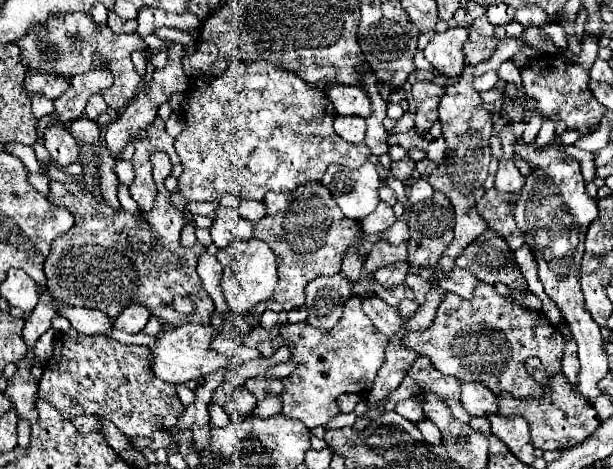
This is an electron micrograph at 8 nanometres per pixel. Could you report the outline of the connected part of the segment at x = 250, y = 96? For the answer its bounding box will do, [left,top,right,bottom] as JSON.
[170,60,370,246]

